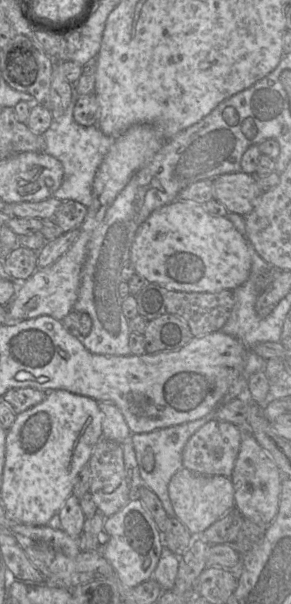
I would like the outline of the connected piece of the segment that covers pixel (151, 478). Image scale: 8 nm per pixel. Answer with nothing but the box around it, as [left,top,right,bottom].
[131,409,217,518]

